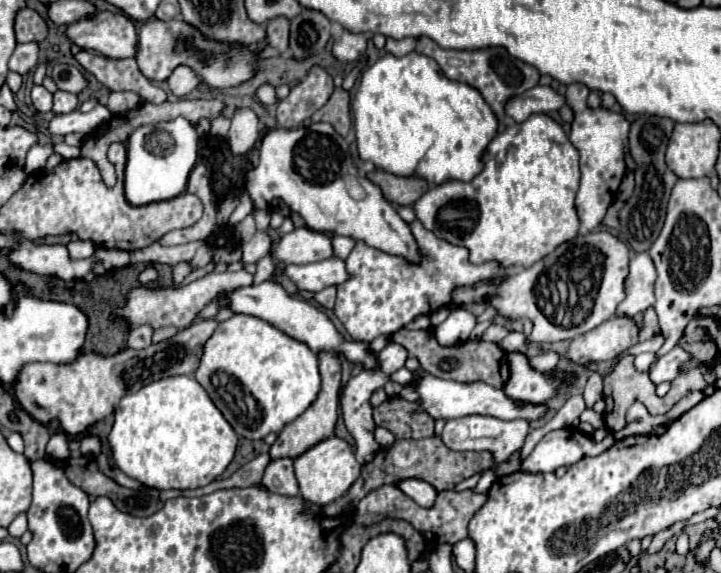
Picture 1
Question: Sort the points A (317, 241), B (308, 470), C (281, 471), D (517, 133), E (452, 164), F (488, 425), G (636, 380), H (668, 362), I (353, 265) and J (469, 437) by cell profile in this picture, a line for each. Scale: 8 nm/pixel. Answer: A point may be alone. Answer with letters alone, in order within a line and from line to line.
A
B
C
D
E
F J
G
H
I

